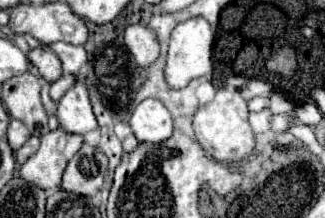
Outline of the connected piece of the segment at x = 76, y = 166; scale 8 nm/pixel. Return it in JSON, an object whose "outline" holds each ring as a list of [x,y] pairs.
{"outline":[[[83,144],[81,150],[69,160],[63,180],[61,180],[61,190],[75,192],[81,196],[95,196],[103,184],[103,176],[97,168],[97,160],[93,154],[93,148]]]}

